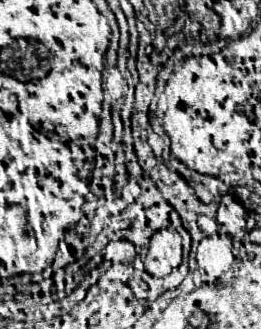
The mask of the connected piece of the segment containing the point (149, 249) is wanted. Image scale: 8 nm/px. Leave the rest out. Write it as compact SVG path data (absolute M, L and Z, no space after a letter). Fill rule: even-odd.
M171 229L155 231L145 245L145 271L153 277L165 277L181 263L181 237Z

